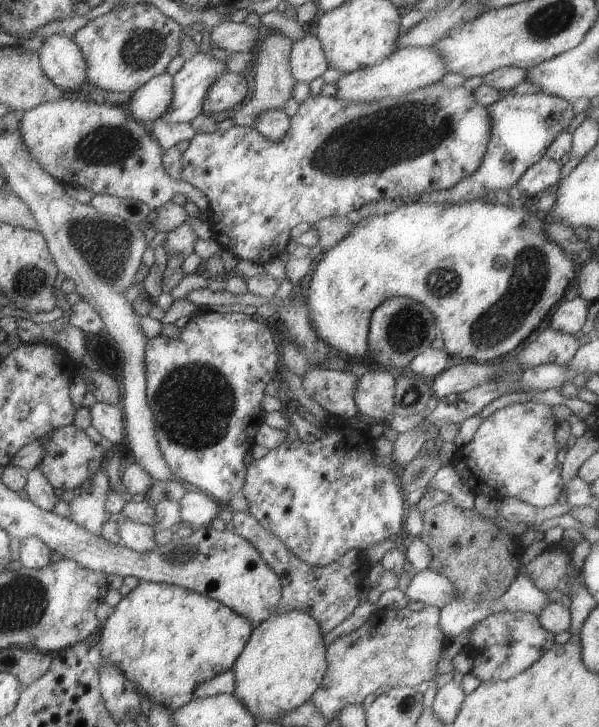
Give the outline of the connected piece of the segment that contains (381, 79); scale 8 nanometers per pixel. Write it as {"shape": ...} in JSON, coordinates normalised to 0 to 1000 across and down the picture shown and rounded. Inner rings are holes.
{"shape":[[[678,63],[661,67],[638,85],[586,100],[573,100],[561,113],[558,135],[581,138],[581,140],[621,140],[643,135],[661,135],[673,129],[684,129],[733,111],[748,99],[741,80],[731,74],[728,66]]]}

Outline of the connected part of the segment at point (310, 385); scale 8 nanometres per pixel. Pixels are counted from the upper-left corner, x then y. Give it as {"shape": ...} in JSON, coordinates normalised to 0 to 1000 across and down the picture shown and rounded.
{"shape":[[[526,505],[504,520],[509,539],[548,567],[581,580],[598,571],[591,550],[591,534],[598,520],[588,512]]]}

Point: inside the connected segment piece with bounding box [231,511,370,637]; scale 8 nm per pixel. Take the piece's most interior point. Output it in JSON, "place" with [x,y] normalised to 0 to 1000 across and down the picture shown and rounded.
{"place":[551,817]}

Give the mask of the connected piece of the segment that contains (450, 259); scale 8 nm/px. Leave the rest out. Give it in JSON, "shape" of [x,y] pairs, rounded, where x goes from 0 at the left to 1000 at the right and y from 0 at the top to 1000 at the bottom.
{"shape":[[[791,275],[781,281],[755,281],[755,278],[738,278],[738,281],[711,281],[711,278],[681,278],[664,283],[658,292],[648,292],[641,297],[614,297],[596,304],[588,319],[568,330],[558,341],[543,345],[541,355],[534,359],[521,384],[516,398],[509,403],[514,413],[514,426],[518,426],[518,443],[531,459],[534,468],[541,468],[548,476],[554,476],[561,487],[579,487],[584,492],[608,490],[614,487],[614,465],[618,437],[626,424],[631,424],[641,413],[648,410],[684,410],[701,418],[708,418],[731,447],[731,454],[743,473],[743,483],[761,497],[795,497],[800,499],[821,499],[855,484],[868,470],[875,470],[908,440],[908,435],[918,429],[925,418],[938,407],[945,406],[958,389],[958,360],[953,352],[947,351],[930,336],[925,336],[908,316],[908,305],[895,297],[895,292],[878,289],[875,282],[861,278],[855,283],[841,283],[835,279],[818,281],[811,275]]]}

